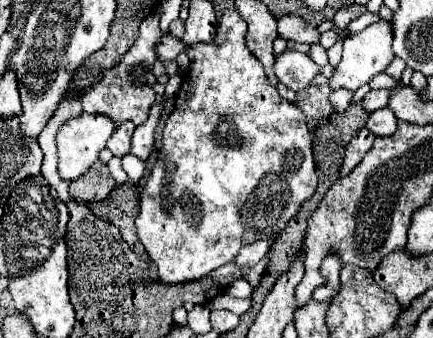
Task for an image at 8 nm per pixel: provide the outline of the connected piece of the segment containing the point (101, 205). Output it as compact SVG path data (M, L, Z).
M127 181L123 185L117 185L111 191L111 195L105 197L103 201L87 203L87 207L93 209L99 219L105 219L105 221L113 223L115 227L119 227L119 231L121 231L123 239L129 243L129 247L141 259L149 259L135 233L135 217L139 211L139 191L141 191L139 183Z

